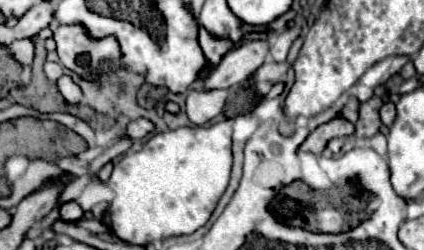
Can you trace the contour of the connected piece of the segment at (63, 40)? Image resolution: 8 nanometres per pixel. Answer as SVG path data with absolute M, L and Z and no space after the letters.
M56 25L52 27L52 31L58 45L56 53L60 57L60 63L68 69L74 69L78 75L92 79L98 61L108 61L116 67L122 67L116 39L108 37L94 41L80 25Z

